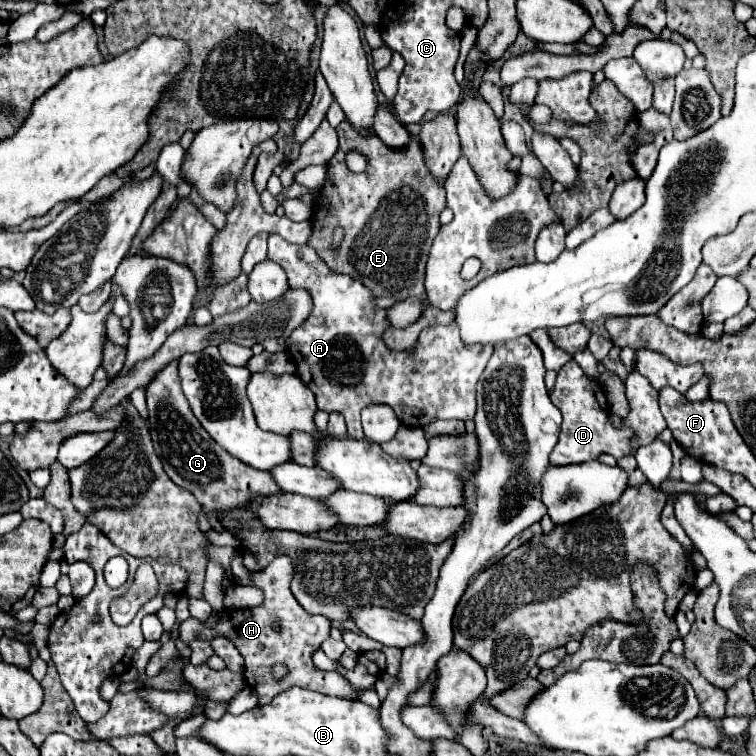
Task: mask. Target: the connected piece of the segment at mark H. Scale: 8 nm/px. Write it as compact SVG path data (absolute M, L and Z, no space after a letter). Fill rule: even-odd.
M278 555L265 569L252 573L252 581L256 587L260 587L266 595L264 603L254 609L240 609L240 611L224 611L220 617L220 625L214 629L206 629L204 623L196 621L194 617L186 619L180 625L180 637L184 643L190 643L194 639L204 639L212 641L212 637L222 635L228 637L238 651L242 653L246 667L244 667L244 677L248 685L256 691L258 703L268 705L276 695L292 689L292 687L304 687L310 691L318 691L324 695L332 697L342 697L342 699L358 699L358 691L352 687L352 683L338 675L338 673L328 673L320 671L312 663L312 653L322 645L324 639L330 637L330 621L322 615L310 615L306 613L300 603L294 599L290 590L290 581L292 581L294 568L292 559L287 555ZM280 589L280 591L278 591ZM290 605L290 607L288 607ZM278 621L282 625L280 631L272 629L272 623ZM274 663L288 663L290 665L290 675L282 681L274 681L270 667Z

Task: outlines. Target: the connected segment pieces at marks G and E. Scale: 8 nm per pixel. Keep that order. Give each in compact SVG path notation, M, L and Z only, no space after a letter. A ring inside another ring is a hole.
M176 363L164 367L158 373L158 379L150 383L146 389L146 401L150 411L150 435L154 441L156 455L160 457L166 475L182 489L188 489L206 511L224 511L246 507L252 499L262 495L278 495L282 489L276 485L272 475L266 471L258 471L246 467L240 459L228 455L202 427L200 421L194 417L182 389L178 383L178 369Z
M342 121L336 127L336 131L338 131L340 147L338 147L336 155L328 161L326 181L322 187L322 199L326 201L328 207L318 207L318 199L316 199L316 203L312 207L312 217L310 217L312 235L308 239L308 245L316 249L318 257L334 273L346 273L352 279L358 279L362 285L370 287L370 291L374 295L388 295L388 297L396 297L400 301L404 301L408 297L420 297L420 299L426 297L424 269L426 269L432 241L440 231L438 217L446 209L446 197L444 197L444 189L434 183L430 171L422 163L422 149L418 147L418 139L412 137L410 147L406 147L406 151L390 151L376 135L370 135L370 139L362 139L362 135L358 135L350 127L350 123ZM348 151L358 151L368 157L366 171L352 173L346 167L344 159L346 159ZM338 225L344 229L346 235L344 235L340 249L334 251L330 247L330 241L332 241L332 231Z

